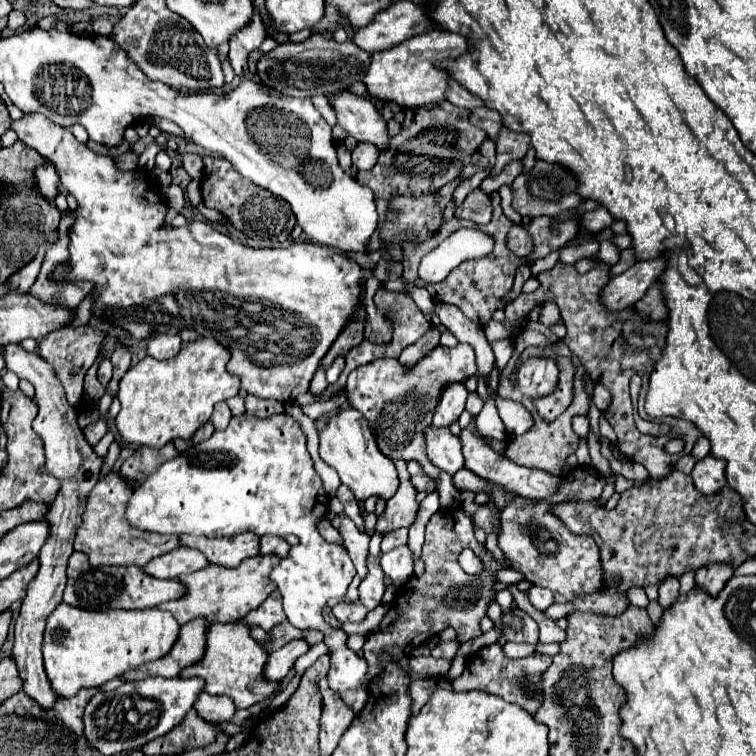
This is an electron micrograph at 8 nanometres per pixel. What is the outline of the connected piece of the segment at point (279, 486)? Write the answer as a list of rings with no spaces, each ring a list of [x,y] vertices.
[[[248,414],[232,416],[230,424],[222,432],[214,432],[208,440],[190,446],[186,452],[178,454],[174,460],[164,462],[154,474],[150,474],[142,484],[136,486],[126,518],[132,526],[140,530],[150,530],[158,534],[194,534],[194,536],[228,536],[240,532],[256,532],[256,534],[296,534],[302,542],[290,548],[290,554],[280,560],[278,568],[272,570],[270,578],[278,584],[278,590],[284,598],[284,612],[288,622],[300,630],[314,628],[324,632],[324,642],[330,648],[330,670],[328,684],[334,692],[342,694],[346,690],[368,690],[368,662],[360,658],[354,650],[348,648],[348,636],[344,632],[336,632],[322,618],[322,608],[332,598],[342,598],[356,576],[356,568],[348,556],[348,552],[338,546],[326,542],[318,532],[318,522],[328,512],[328,496],[324,492],[322,480],[314,470],[314,462],[307,450],[306,436],[300,430],[298,422],[288,414],[272,414],[268,418],[256,418]]]

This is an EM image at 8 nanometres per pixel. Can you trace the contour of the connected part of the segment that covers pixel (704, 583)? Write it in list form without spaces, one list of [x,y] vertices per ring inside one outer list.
[[[708,564],[700,572],[696,572],[696,584],[710,592],[712,596],[716,596],[732,578],[732,574],[734,574],[732,564]]]

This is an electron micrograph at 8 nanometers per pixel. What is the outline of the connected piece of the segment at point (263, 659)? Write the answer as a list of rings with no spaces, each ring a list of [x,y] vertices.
[[[212,624],[208,630],[206,654],[204,658],[184,668],[180,676],[192,678],[200,676],[206,680],[206,692],[210,694],[226,694],[234,700],[236,708],[250,708],[274,696],[280,688],[280,682],[264,680],[264,664],[268,662],[268,650],[264,644],[250,636],[250,628],[242,624]]]

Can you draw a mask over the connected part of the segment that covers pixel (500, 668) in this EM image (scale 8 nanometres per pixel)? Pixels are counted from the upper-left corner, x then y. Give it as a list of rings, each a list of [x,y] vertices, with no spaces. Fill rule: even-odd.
[[[492,644],[486,646],[482,650],[478,650],[468,662],[466,668],[462,672],[462,676],[458,676],[456,680],[452,680],[454,690],[466,692],[466,690],[482,690],[488,694],[496,694],[500,698],[504,698],[506,702],[518,704],[520,708],[528,710],[530,714],[534,714],[538,710],[538,706],[542,704],[542,694],[538,690],[538,678],[542,674],[542,666],[550,666],[552,658],[550,656],[542,656],[542,654],[532,654],[528,658],[520,658],[520,660],[510,660],[502,654],[502,644]],[[520,678],[530,678],[530,684],[534,688],[532,694],[524,694],[522,690],[518,690],[518,682]]]

